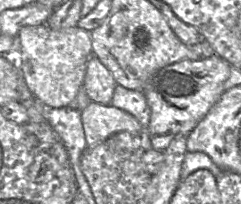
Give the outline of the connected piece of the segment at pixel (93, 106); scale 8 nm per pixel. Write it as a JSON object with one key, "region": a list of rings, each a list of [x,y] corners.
{"region":[[[92,101],[81,114],[88,147],[97,145],[118,132],[141,132],[141,124],[133,115],[111,105]]]}

